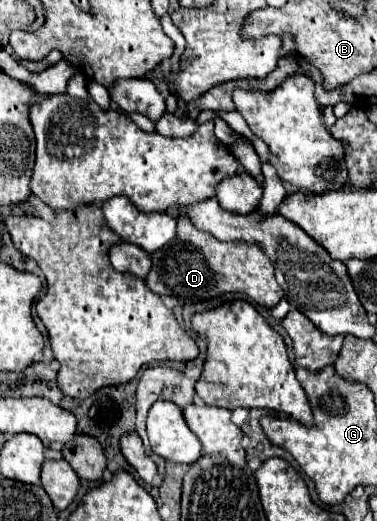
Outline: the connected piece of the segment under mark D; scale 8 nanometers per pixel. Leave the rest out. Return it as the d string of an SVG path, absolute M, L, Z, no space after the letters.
M178 216L178 236L170 244L166 244L166 248L160 248L158 252L150 254L150 260L152 260L152 270L146 276L146 284L150 286L150 290L160 296L172 296L180 304L196 304L222 294L240 292L264 308L274 308L284 298L282 288L278 288L278 282L274 278L274 266L262 248L258 248L256 244L220 242L214 236L194 228L188 216Z

